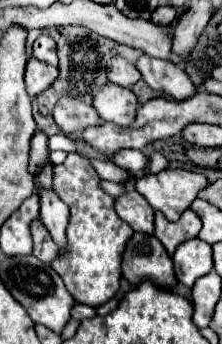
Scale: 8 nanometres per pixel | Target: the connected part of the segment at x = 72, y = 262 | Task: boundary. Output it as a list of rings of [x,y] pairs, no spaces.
[[[69,154],[65,162],[53,166],[53,170],[55,170],[55,178],[53,178],[55,192],[69,206],[71,220],[67,226],[69,252],[65,258],[51,262],[51,266],[63,278],[75,302],[87,306],[105,304],[119,290],[121,254],[133,230],[127,222],[123,222],[117,216],[113,208],[113,198],[99,188],[99,176],[87,158],[79,154]]]

